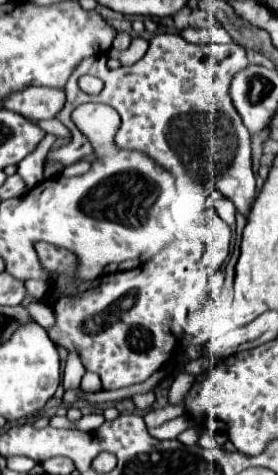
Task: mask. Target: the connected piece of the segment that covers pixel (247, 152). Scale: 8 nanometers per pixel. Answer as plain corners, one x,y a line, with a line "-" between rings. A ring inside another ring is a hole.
160,33
154,35
150,39
150,47
146,51
146,55
136,61
130,67
118,67
118,69
108,69
106,67
106,55
94,55
94,57
86,57
80,61
80,65
72,71
68,83
66,83
66,105
60,109
60,113
56,115
70,131
72,131
72,141
56,151
50,151
44,159
44,163
56,161
64,167
86,159
92,155
92,145
90,141
80,133
80,129
74,125
74,121
70,119
72,111
88,101
94,103
106,103
110,107
114,107
122,119
122,125
116,133
116,145
122,149
138,149
148,153
156,163
160,163
164,169
168,169
174,179
178,181
178,185
184,183
184,175
186,175
186,167
188,161
190,163
198,163
198,177
202,183
202,177
216,177
216,189
228,197
236,209
240,209
244,215
248,215
254,199
256,199
256,179
254,179
254,171
252,171
252,149
250,149
250,133
244,127
240,115
236,113
236,109
232,107
228,89
230,83
234,79
236,73
240,73
242,69
246,69
248,57
246,51
240,45
194,45
184,41
178,33
-
82,75
94,75
98,79
104,81
104,89
98,95
86,95
80,87
78,87
78,79

